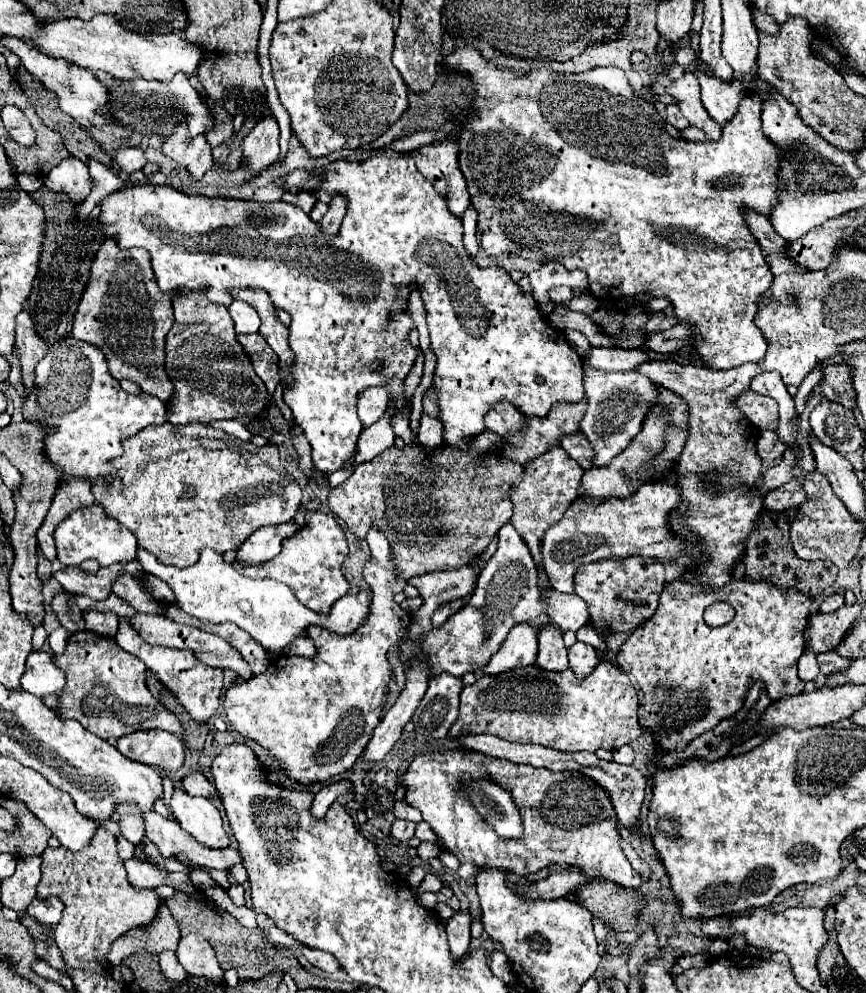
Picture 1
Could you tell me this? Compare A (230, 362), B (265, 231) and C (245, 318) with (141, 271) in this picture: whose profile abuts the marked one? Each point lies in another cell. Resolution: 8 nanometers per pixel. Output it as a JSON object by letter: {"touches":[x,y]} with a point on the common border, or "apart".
{"A":{"touches":[164,352]},"B":{"touches":[149,260]},"C":"apart"}

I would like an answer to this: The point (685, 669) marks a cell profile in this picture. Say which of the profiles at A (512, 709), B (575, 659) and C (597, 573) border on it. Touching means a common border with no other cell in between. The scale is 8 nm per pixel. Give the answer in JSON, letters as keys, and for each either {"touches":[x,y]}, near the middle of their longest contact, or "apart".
{"A":{"touches":[637,718]},"B":"apart","C":{"touches":[656,608]}}

